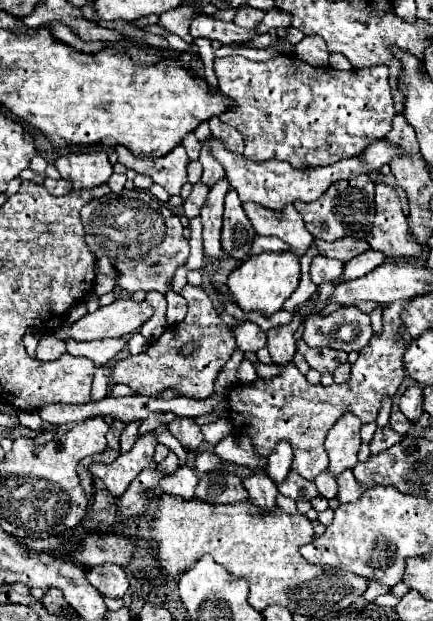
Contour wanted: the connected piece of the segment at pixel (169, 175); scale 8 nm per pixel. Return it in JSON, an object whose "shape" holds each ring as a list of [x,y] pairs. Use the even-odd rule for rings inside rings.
{"shape":[[[117,146],[119,162],[137,174],[147,174],[155,184],[163,186],[169,194],[179,194],[181,186],[187,182],[187,164],[189,158],[183,146],[177,146],[161,158],[141,158],[131,154],[125,146]]]}

